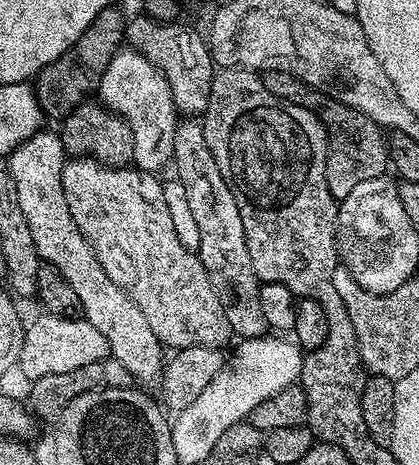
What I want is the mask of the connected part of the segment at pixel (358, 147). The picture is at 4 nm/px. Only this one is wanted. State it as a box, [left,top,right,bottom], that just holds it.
[262,70,388,200]

